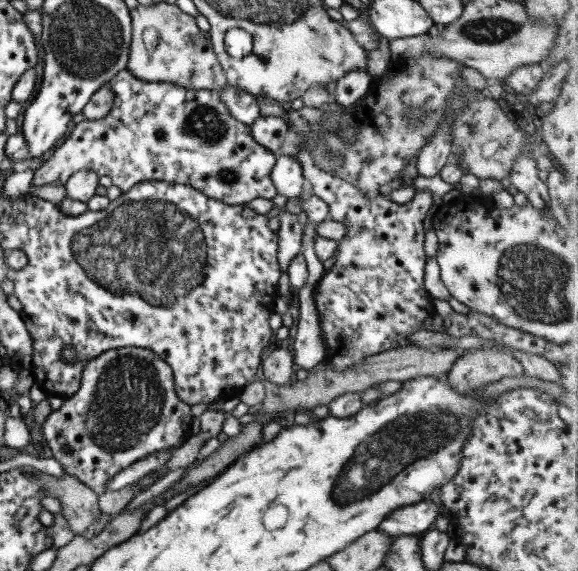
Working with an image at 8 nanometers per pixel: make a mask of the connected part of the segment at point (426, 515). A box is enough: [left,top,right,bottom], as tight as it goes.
[377,492,442,536]

